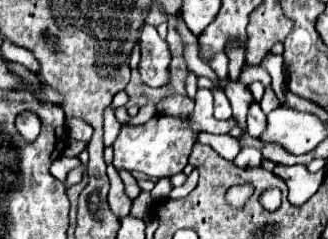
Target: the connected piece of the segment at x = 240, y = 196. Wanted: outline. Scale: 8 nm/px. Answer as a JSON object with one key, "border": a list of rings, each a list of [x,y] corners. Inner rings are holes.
{"border":[[[246,184],[246,186],[234,186],[230,192],[228,192],[228,202],[232,204],[232,206],[236,206],[236,208],[242,208],[246,202],[248,202],[248,198],[252,196],[252,186],[250,184]]]}

